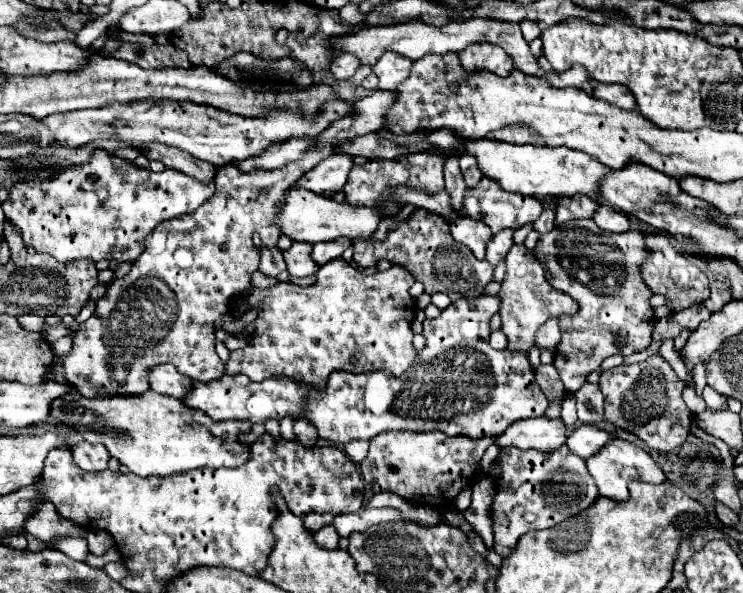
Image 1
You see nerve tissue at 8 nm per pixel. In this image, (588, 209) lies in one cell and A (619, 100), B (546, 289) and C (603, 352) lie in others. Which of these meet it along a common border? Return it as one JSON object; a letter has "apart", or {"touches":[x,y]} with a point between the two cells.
{"A":"apart","B":"apart","C":{"touches":[574,219]}}

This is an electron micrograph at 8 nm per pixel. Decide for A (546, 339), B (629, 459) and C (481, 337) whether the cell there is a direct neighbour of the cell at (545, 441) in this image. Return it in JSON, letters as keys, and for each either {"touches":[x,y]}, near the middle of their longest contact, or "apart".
{"A":"apart","B":"apart","C":{"touches":[517,421]}}

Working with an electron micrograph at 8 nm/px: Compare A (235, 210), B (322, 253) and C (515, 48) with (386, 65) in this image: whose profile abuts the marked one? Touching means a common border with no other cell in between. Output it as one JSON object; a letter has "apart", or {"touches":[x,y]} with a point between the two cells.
{"A":{"touches":[385,89]},"B":"apart","C":{"touches":[395,52]}}

